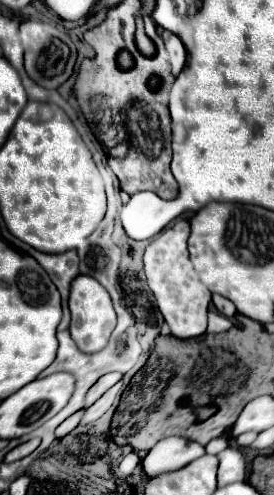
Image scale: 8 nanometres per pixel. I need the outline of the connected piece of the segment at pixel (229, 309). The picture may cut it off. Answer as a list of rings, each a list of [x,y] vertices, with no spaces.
[[[214,295],[212,297],[212,303],[216,305],[216,309],[222,313],[222,315],[226,315],[226,317],[234,317],[234,313],[236,313],[236,307],[234,307],[234,303],[230,301],[230,299],[226,299],[226,297],[222,297],[222,295]]]

